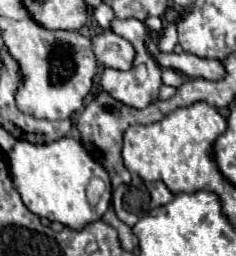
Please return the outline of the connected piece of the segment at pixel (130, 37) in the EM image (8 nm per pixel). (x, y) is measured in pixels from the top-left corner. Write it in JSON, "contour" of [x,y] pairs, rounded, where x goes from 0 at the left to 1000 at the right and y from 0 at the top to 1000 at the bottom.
{"contour":[[[479,74],[470,82],[470,121],[564,168],[572,191],[614,191],[606,152],[614,152],[614,98],[589,74]]]}

